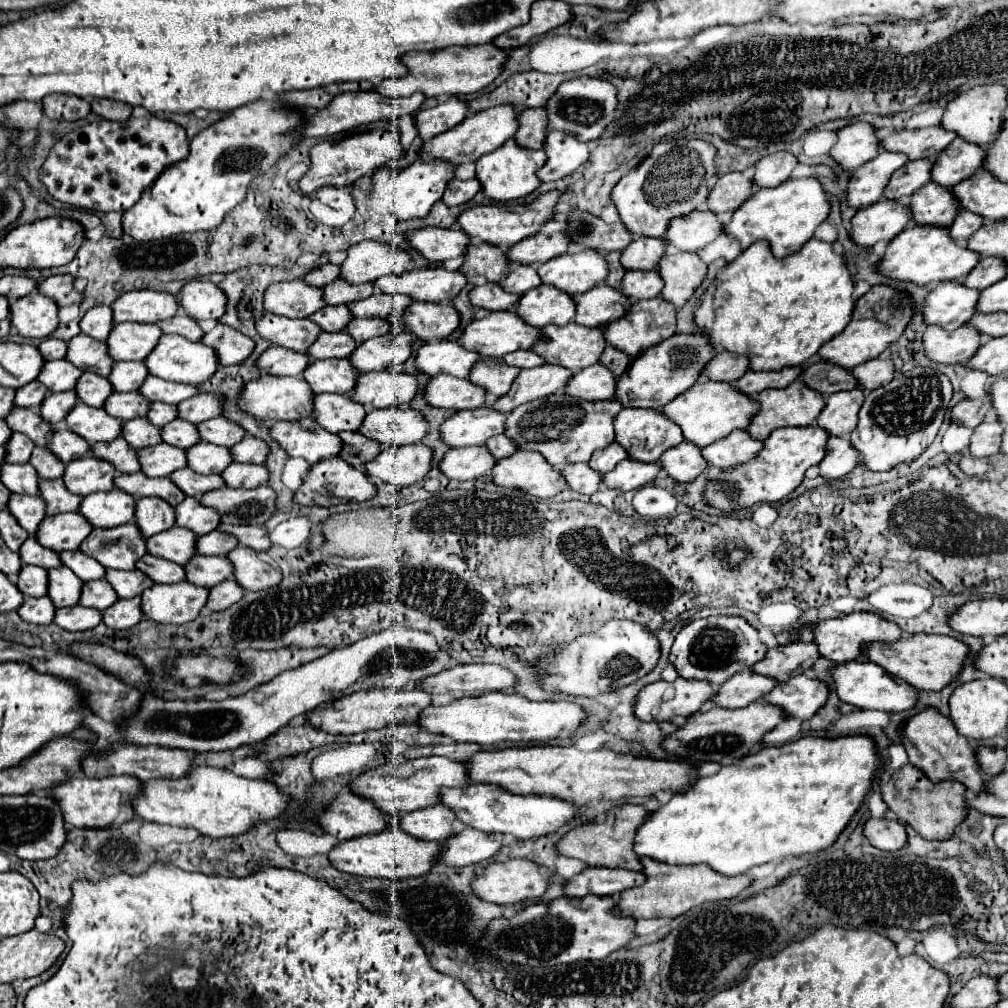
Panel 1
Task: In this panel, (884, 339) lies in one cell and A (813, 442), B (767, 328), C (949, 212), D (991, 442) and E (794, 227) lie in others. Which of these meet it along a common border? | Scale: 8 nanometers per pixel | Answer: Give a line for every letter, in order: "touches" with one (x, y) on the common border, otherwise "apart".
A: apart
B: touches (841, 330)
C: apart
D: apart
E: apart

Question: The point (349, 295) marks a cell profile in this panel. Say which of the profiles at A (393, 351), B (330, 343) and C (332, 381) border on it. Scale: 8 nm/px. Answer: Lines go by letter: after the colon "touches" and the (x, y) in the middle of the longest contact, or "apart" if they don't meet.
A: apart
B: apart
C: apart

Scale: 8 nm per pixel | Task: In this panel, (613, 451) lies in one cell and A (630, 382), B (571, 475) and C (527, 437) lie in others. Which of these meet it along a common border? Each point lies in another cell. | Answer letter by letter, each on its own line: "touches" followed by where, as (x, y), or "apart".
A: apart
B: touches (593, 468)
C: touches (599, 450)

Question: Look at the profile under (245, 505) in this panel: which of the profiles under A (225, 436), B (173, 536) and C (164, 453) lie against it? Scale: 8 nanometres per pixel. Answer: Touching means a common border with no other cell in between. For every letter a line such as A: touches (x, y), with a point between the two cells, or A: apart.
A: apart
B: apart
C: apart

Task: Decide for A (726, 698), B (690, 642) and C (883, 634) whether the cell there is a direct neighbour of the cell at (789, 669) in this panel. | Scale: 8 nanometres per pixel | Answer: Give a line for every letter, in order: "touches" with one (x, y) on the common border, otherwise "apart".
A: touches (765, 675)
B: touches (762, 659)
C: touches (817, 648)

